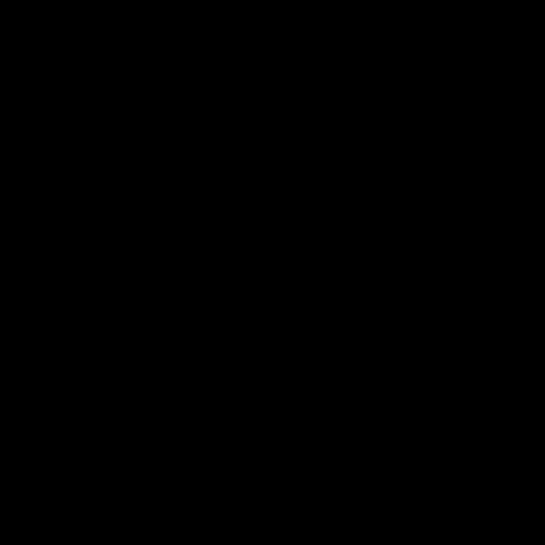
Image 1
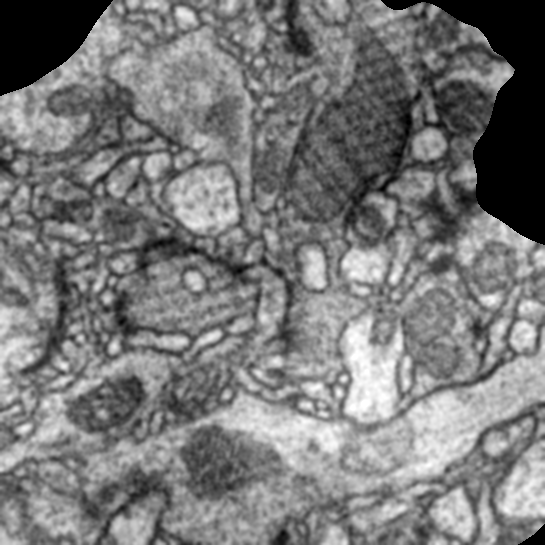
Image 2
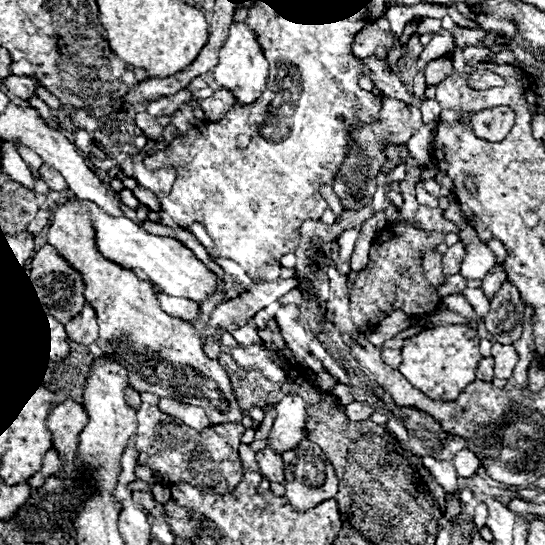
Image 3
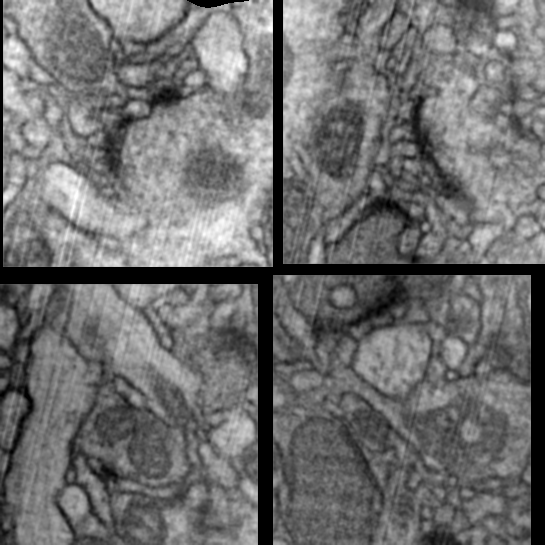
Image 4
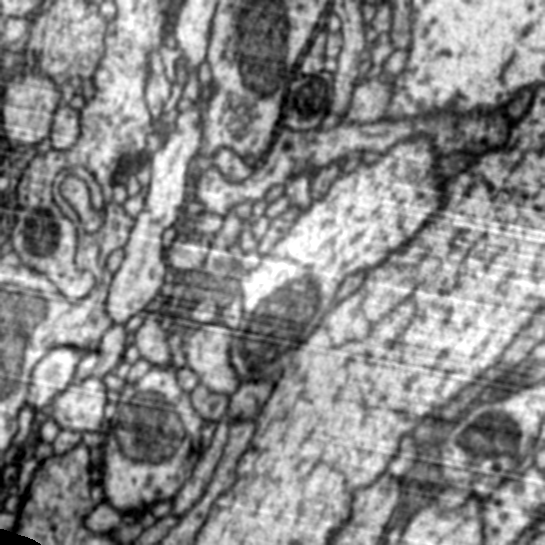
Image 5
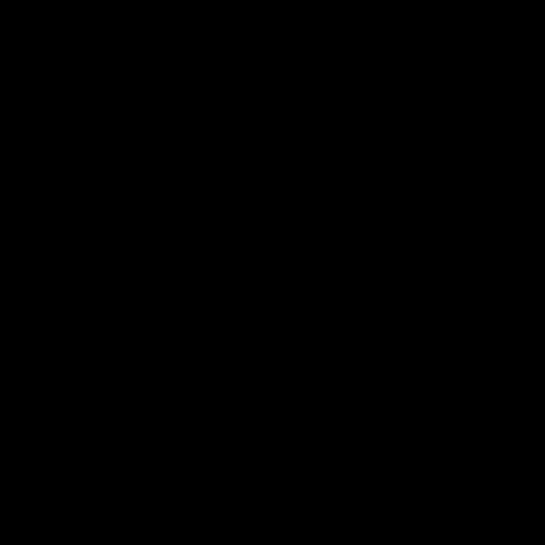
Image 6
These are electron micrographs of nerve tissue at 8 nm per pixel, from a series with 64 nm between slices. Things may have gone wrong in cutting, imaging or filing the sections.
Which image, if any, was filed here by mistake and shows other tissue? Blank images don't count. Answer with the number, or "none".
5

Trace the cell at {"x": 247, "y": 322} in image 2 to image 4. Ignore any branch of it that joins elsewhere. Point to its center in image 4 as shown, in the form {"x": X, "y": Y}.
{"x": 297, "y": 327}

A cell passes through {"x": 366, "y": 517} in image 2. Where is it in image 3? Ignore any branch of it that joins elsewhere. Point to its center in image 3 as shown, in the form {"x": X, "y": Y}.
{"x": 83, "y": 329}

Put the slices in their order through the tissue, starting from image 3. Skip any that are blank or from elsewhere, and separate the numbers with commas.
3, 4, 2

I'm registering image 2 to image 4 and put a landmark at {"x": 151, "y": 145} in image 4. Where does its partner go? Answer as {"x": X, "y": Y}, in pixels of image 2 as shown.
{"x": 238, "y": 530}

